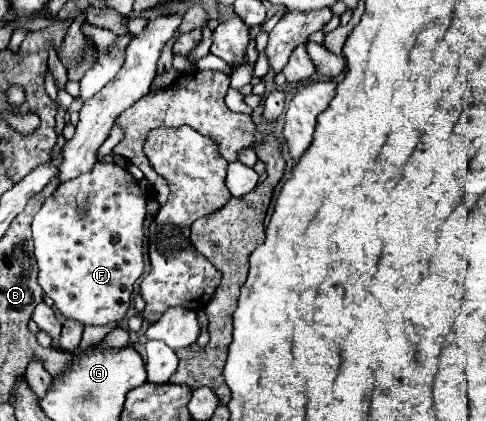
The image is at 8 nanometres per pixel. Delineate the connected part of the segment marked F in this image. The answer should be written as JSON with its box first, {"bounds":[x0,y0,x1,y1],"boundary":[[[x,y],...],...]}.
{"bounds":[32,162,146,324],"boundary":[[[96,162],[90,172],[62,182],[60,188],[44,202],[32,220],[34,252],[40,266],[38,284],[66,318],[74,318],[82,324],[108,324],[124,318],[132,286],[144,272],[142,240],[146,214],[144,190],[128,170],[112,162]]]}

